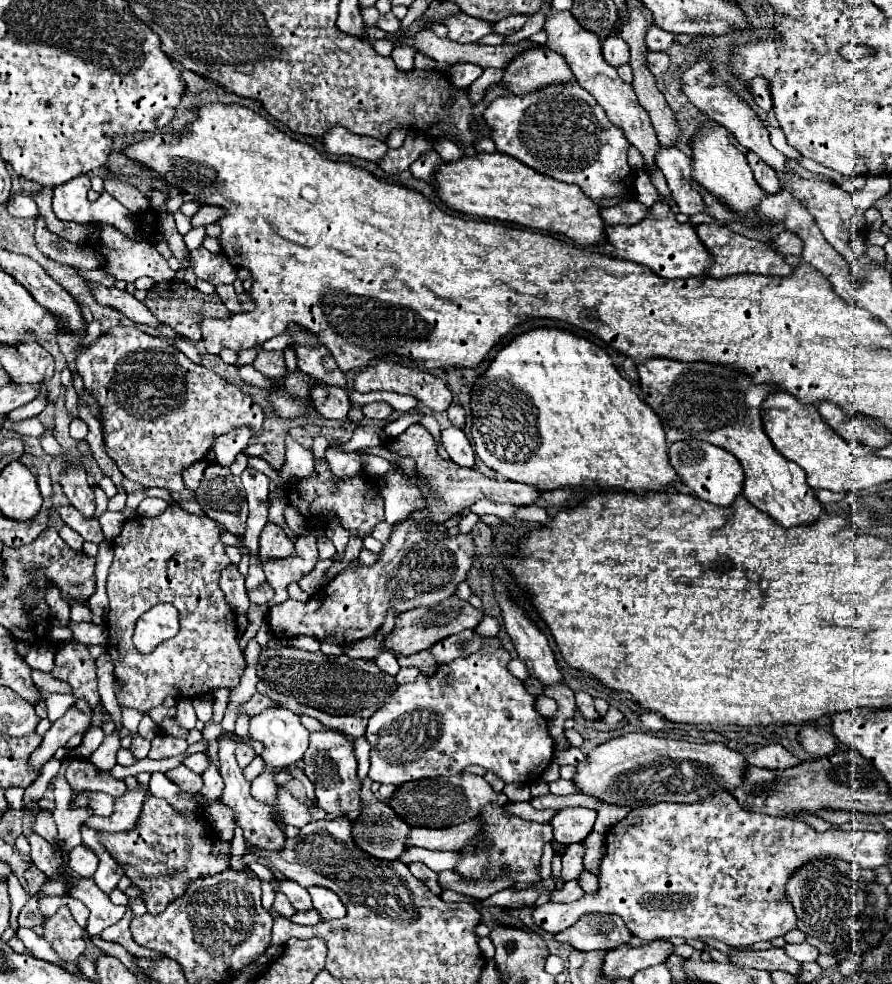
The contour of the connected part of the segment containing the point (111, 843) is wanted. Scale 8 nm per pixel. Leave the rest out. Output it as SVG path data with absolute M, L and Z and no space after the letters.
M158 797L144 801L142 811L144 813L142 821L138 821L138 829L130 833L116 833L114 837L100 833L100 839L110 855L124 867L132 883L144 889L142 899L146 901L150 913L160 913L160 909L166 907L174 897L180 897L182 889L186 889L194 877L218 873L230 867L226 857L212 853L212 837L208 835L202 813L182 815Z

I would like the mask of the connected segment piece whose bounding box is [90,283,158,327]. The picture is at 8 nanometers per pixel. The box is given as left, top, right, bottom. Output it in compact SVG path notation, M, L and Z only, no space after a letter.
M90 283L90 287L92 287L92 293L94 293L98 303L110 305L110 307L122 311L134 323L144 323L144 325L150 325L150 327L158 327L158 319L148 311L148 307L144 303L140 303L128 291L118 291L116 287L108 289L108 287L98 285L98 283Z

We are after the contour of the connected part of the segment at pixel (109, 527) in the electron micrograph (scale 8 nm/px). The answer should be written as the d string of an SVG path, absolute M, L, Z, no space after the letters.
M106 511L106 513L102 513L102 515L98 517L98 523L102 525L102 531L104 531L108 543L120 533L124 521L126 521L126 517L124 517L122 513L112 513L112 511Z

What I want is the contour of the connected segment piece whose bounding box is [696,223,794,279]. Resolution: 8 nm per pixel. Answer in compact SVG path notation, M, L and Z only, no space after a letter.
M702 223L696 227L696 233L700 241L708 247L708 251L714 255L714 265L710 267L710 275L714 279L724 279L738 273L756 273L756 275L772 275L772 277L788 277L794 269L784 261L780 253L774 253L774 249L762 241L748 239L740 233L734 233L730 227L720 223Z

